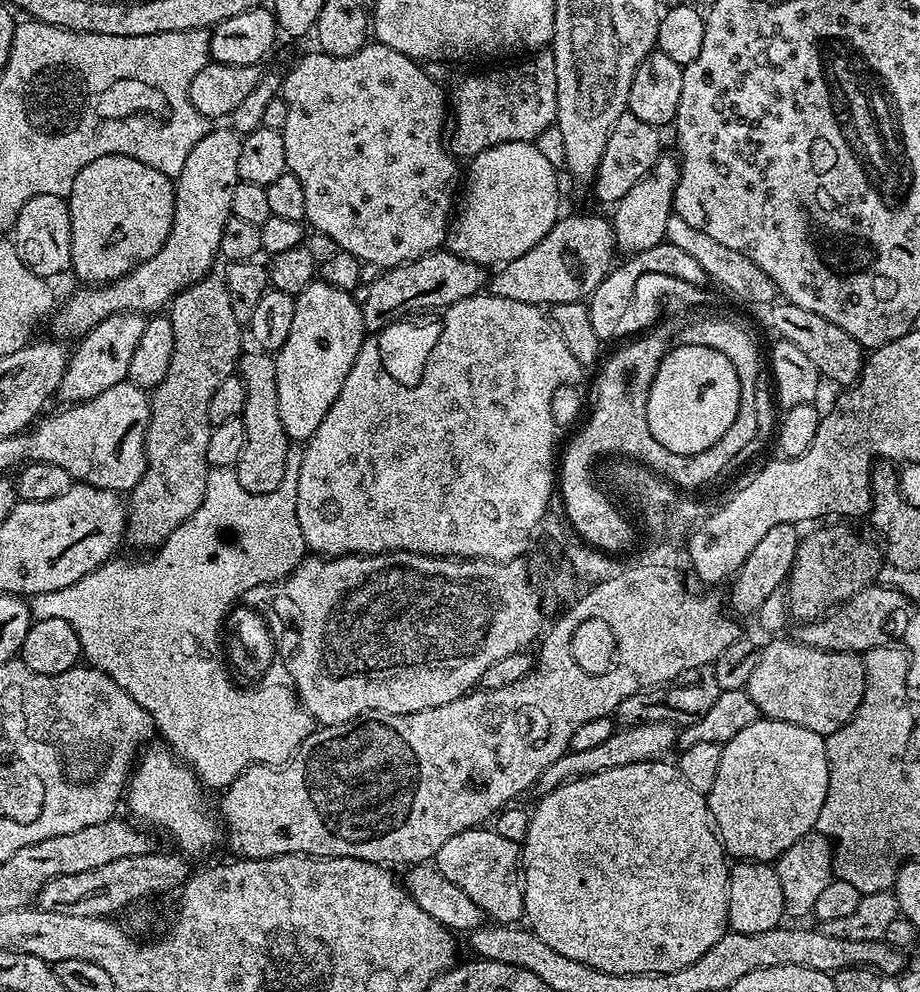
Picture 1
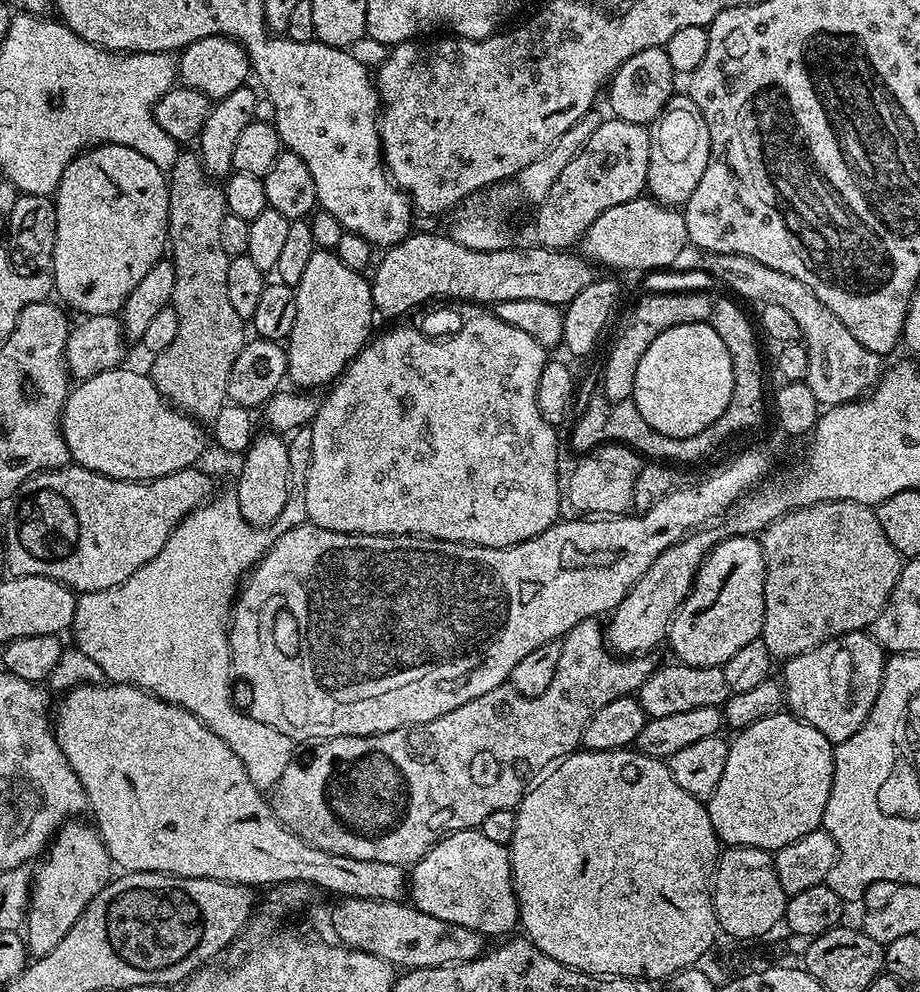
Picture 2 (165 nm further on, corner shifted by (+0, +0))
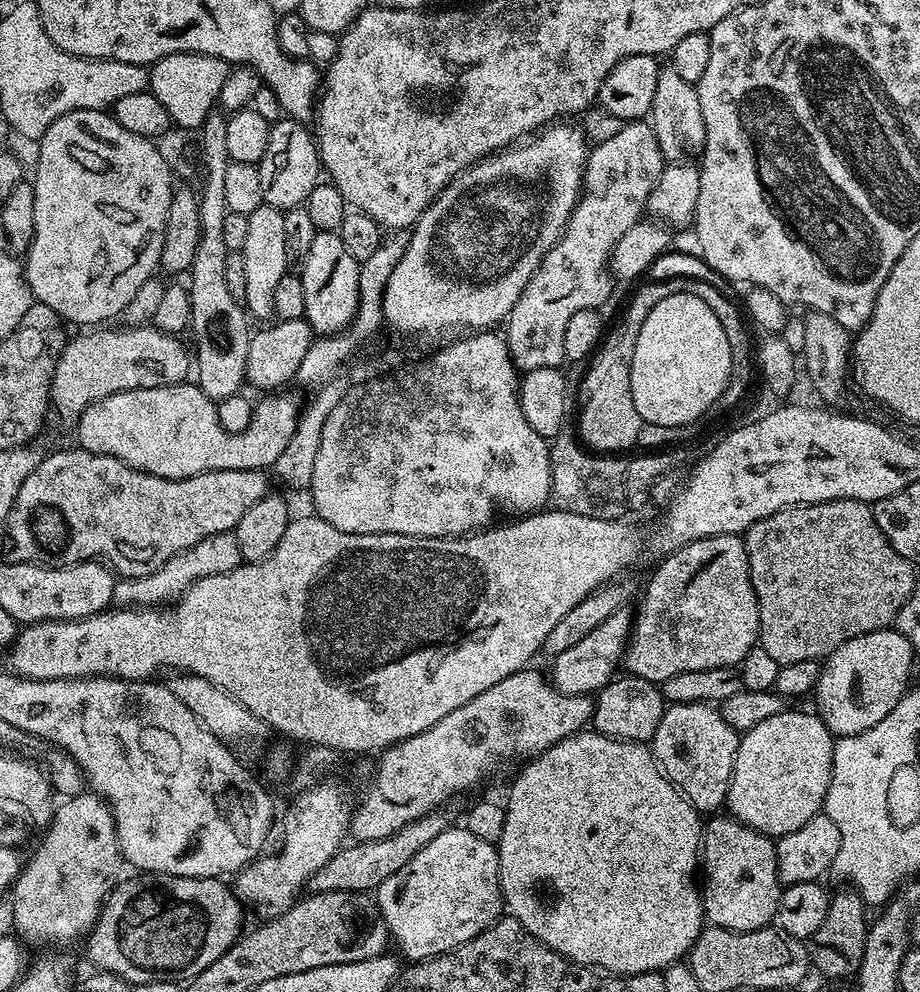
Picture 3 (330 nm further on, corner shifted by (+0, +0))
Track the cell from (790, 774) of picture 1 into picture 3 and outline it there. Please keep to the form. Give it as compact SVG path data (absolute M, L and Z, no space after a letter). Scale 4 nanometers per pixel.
M791 710L779 712L774 714L774 718L758 722L758 726L741 735L726 801L731 819L739 820L746 827L753 828L766 837L779 838L791 834L801 826L806 826L810 818L821 815L832 777L834 737L820 720L819 715L809 712L791 712Z

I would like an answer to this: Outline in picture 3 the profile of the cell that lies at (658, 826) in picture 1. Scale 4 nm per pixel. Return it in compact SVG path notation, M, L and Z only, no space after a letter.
M581 730L550 746L536 759L527 761L515 776L516 781L508 792L508 800L506 799L506 826L498 845L500 892L504 896L505 909L511 916L522 922L531 936L538 938L546 947L553 948L559 956L565 956L573 964L583 964L608 974L641 976L644 972L663 970L670 964L683 961L706 927L704 901L698 887L698 861L702 856L702 816L664 777L651 751L640 742L615 740L602 736L595 730Z

